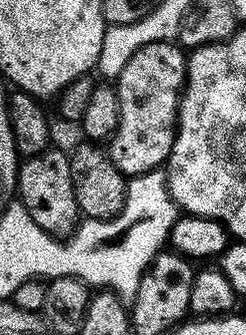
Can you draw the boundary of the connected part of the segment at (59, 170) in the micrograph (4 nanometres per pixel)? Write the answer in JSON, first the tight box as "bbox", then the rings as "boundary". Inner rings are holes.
{"bbox":[17,148,80,238],"boundary":[[[49,148],[38,155],[27,157],[17,167],[17,191],[19,203],[30,214],[30,218],[42,230],[61,238],[71,235],[79,223],[80,215],[74,186],[70,179],[69,153]]]}

